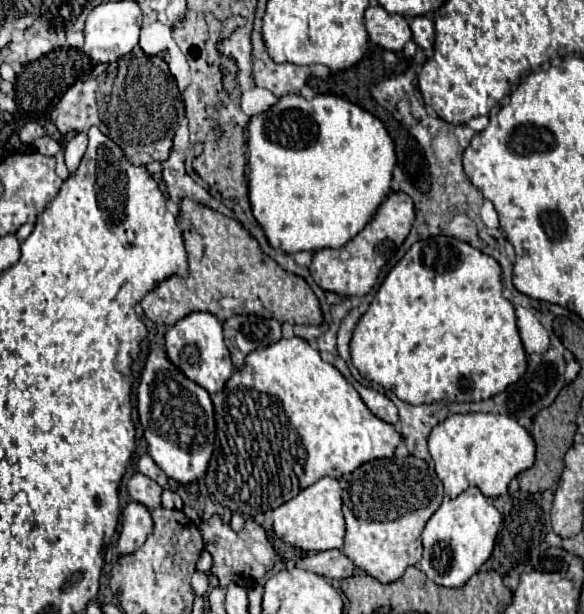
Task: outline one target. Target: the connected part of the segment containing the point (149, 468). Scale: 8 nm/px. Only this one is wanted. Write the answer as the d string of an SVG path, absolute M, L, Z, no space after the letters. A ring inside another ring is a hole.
M141 455L139 463L137 463L137 469L139 469L143 475L151 477L153 481L157 481L163 489L167 489L167 475L157 467L157 463L155 463L149 455Z

